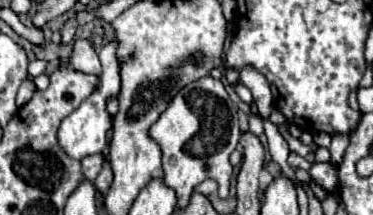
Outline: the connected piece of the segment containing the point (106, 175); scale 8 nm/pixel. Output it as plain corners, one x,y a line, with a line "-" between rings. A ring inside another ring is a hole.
106,163
104,169
100,171
100,175
98,175
96,181
94,181
94,185
96,185
96,189
102,193
102,197
108,193
108,189
110,189
110,185
112,185
112,179
114,179
112,169
110,169
110,165

